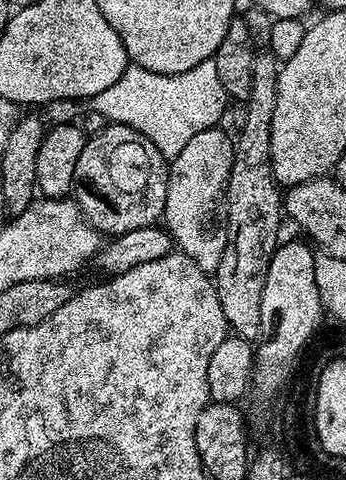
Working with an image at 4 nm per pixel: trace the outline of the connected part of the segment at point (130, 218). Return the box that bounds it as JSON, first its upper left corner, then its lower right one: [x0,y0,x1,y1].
[74,123,168,236]

